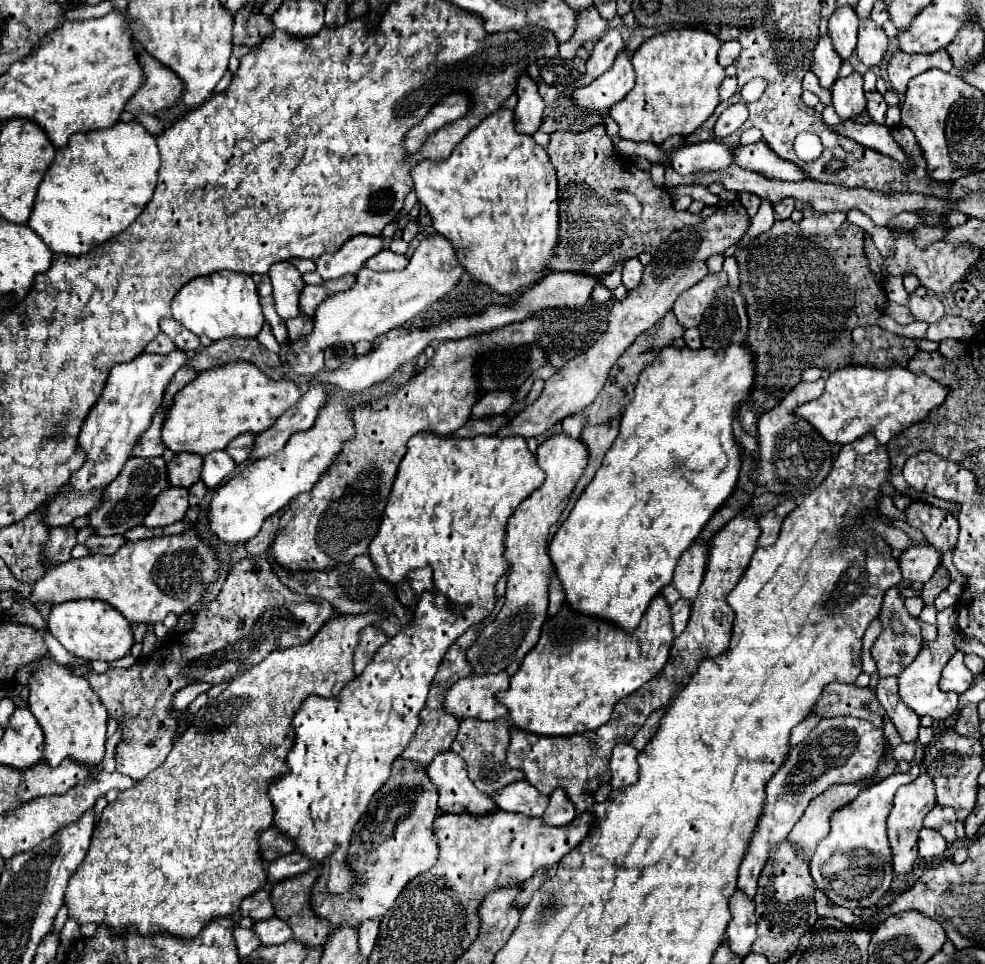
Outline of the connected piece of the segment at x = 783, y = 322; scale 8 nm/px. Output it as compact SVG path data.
M791 219L775 221L773 227L761 233L747 249L735 251L735 259L741 279L739 293L745 299L749 315L747 343L755 361L751 403L741 405L739 421L745 433L757 437L759 417L775 407L777 397L785 397L801 381L805 369L819 367L835 371L849 365L851 331L859 325L877 325L877 319L885 313L885 289L881 283L877 285L867 269L867 259L863 255L863 229L851 221L843 221L843 225L827 237L805 237Z

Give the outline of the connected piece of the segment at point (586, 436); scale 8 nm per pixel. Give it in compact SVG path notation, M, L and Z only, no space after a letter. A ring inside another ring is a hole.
M613 419L611 423L585 427L581 433L581 441L587 445L589 461L600 463L601 459L605 457L605 453L609 451L609 447L613 445L617 433L619 433L619 421L617 419Z

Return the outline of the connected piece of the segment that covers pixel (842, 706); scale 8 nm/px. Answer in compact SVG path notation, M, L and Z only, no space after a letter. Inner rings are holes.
M829 683L823 689L811 713L819 715L821 719L851 715L851 717L867 719L875 725L885 725L887 721L887 711L883 711L871 687L861 689L847 683Z

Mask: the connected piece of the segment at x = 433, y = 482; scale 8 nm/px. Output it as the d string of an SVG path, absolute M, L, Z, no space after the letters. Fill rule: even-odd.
M421 433L421 435L413 435L409 439L409 447L407 447L407 453L405 457L401 459L399 463L399 471L395 475L395 481L393 481L393 487L391 487L391 493L389 493L389 501L387 501L387 507L385 507L385 515L383 515L383 521L381 521L381 527L375 535L375 539L369 543L369 557L375 565L375 571L377 575L389 583L389 585L401 585L407 577L407 573L411 569L419 569L419 567L431 567L433 569L433 575L435 575L435 581L433 581L433 591L427 591L421 595L421 599L417 601L415 605L415 611L413 611L413 619L407 627L403 627L395 637L389 639L389 643L381 645L377 649L377 653L373 655L373 659L369 661L369 665L365 667L365 671L357 677L353 677L353 681L349 681L343 691L337 695L337 697L331 697L331 699L323 699L323 697L309 697L297 711L297 715L293 717L293 729L295 729L295 745L293 749L289 751L287 755L287 767L289 771L285 775L279 775L271 785L269 785L269 799L275 807L275 817L273 817L273 827L283 833L293 845L297 851L303 851L303 855L307 855L307 859L311 861L317 861L319 865L329 865L329 871L331 871L331 877L327 881L327 893L331 895L341 895L341 893L347 893L347 891L353 891L355 885L359 885L363 881L363 875L359 875L359 871L351 869L351 865L347 863L347 851L351 847L351 833L355 829L355 823L359 823L359 819L363 817L363 813L367 811L369 807L369 801L373 799L373 795L379 791L379 787L383 787L383 783L387 783L387 779L391 777L391 767L393 767L393 761L403 753L403 749L411 743L413 735L415 735L415 729L419 725L419 713L421 709L425 707L425 699L427 699L427 693L429 693L429 685L437 673L437 667L445 655L445 651L455 643L455 639L465 633L471 625L483 621L495 607L495 583L501 575L507 573L507 561L503 557L503 537L505 537L505 525L507 525L507 519L511 517L511 513L517 509L517 505L527 499L545 479L545 473L539 469L537 461L535 461L535 455L527 449L527 441L523 441L521 437L485 437L485 435L479 435L479 437L473 437L473 439L453 439L453 437L437 437L433 433ZM461 603L467 603L467 607L459 613L453 613L453 607L459 607Z

